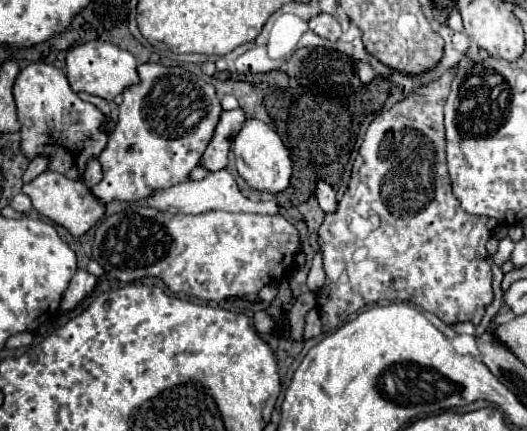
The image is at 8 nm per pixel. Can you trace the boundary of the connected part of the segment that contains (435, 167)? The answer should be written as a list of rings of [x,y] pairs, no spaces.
[[[452,66],[440,78],[410,92],[410,96],[396,102],[386,114],[376,116],[366,130],[360,146],[360,162],[352,170],[348,190],[338,202],[338,210],[326,214],[318,230],[318,244],[326,272],[326,282],[318,292],[318,314],[324,334],[336,330],[350,314],[380,300],[414,302],[450,326],[458,322],[472,322],[478,326],[486,306],[490,306],[494,298],[492,264],[486,252],[486,242],[498,226],[498,220],[472,216],[462,210],[452,192],[446,168],[444,104],[456,68],[458,66]]]

